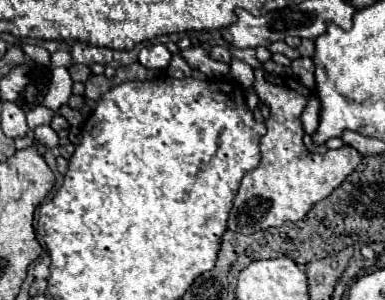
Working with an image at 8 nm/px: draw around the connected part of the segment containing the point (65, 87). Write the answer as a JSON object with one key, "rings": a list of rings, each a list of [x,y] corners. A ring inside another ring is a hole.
{"rings":[[[55,67],[53,69],[53,79],[51,79],[51,85],[49,85],[49,91],[45,95],[43,105],[47,109],[63,107],[67,103],[69,95],[71,95],[71,87],[73,87],[73,81],[69,77],[69,71],[65,67]]]}

